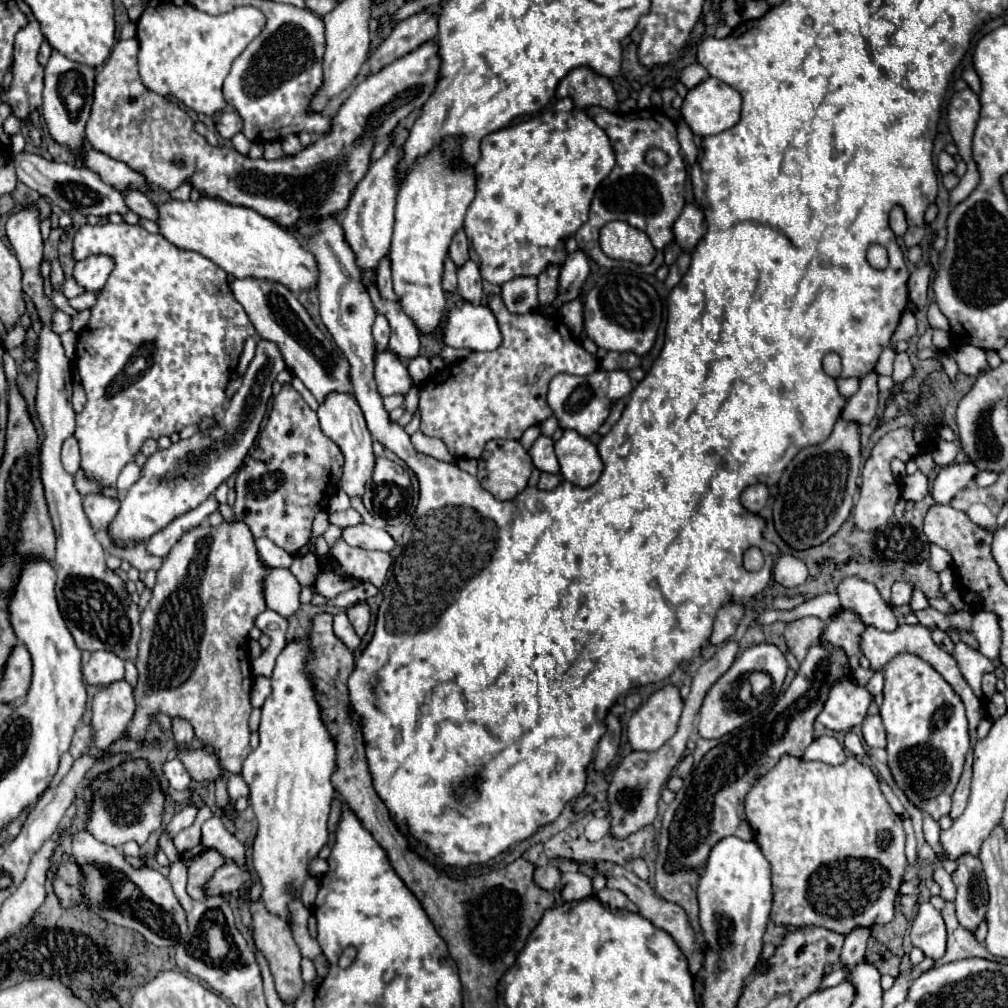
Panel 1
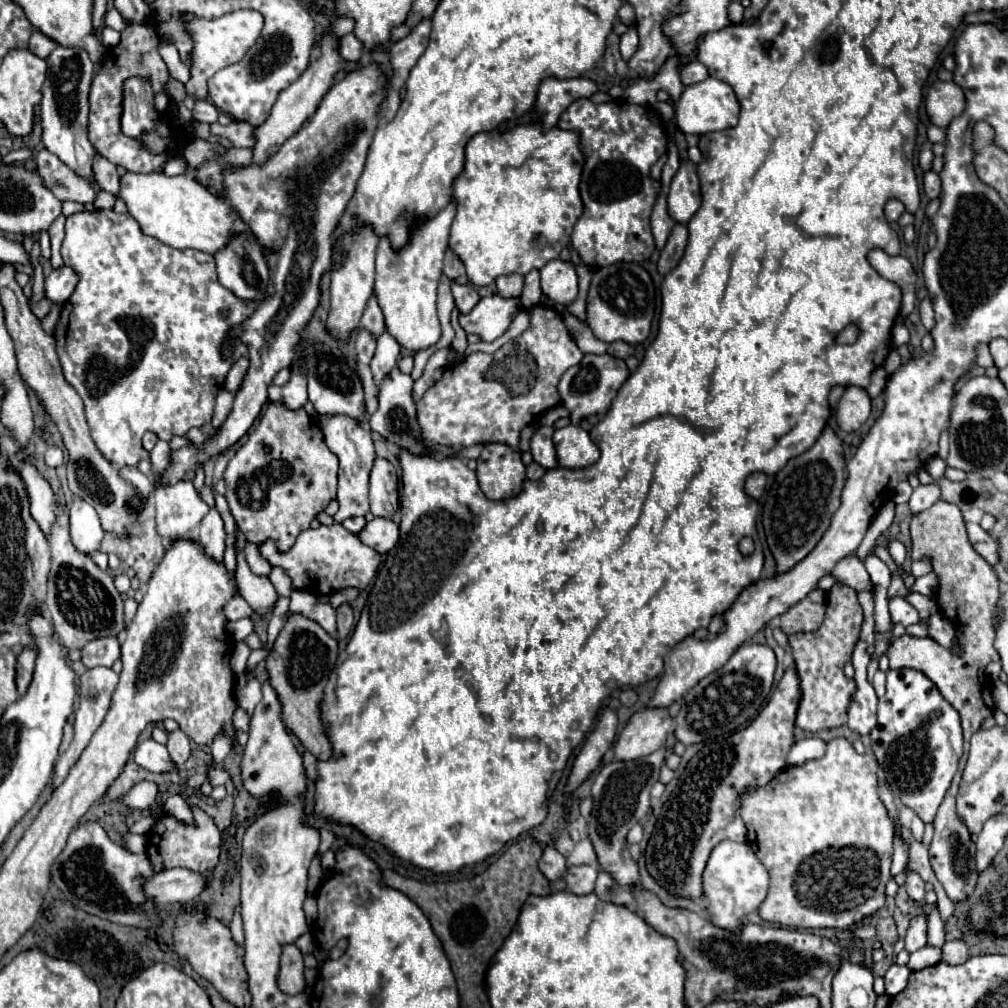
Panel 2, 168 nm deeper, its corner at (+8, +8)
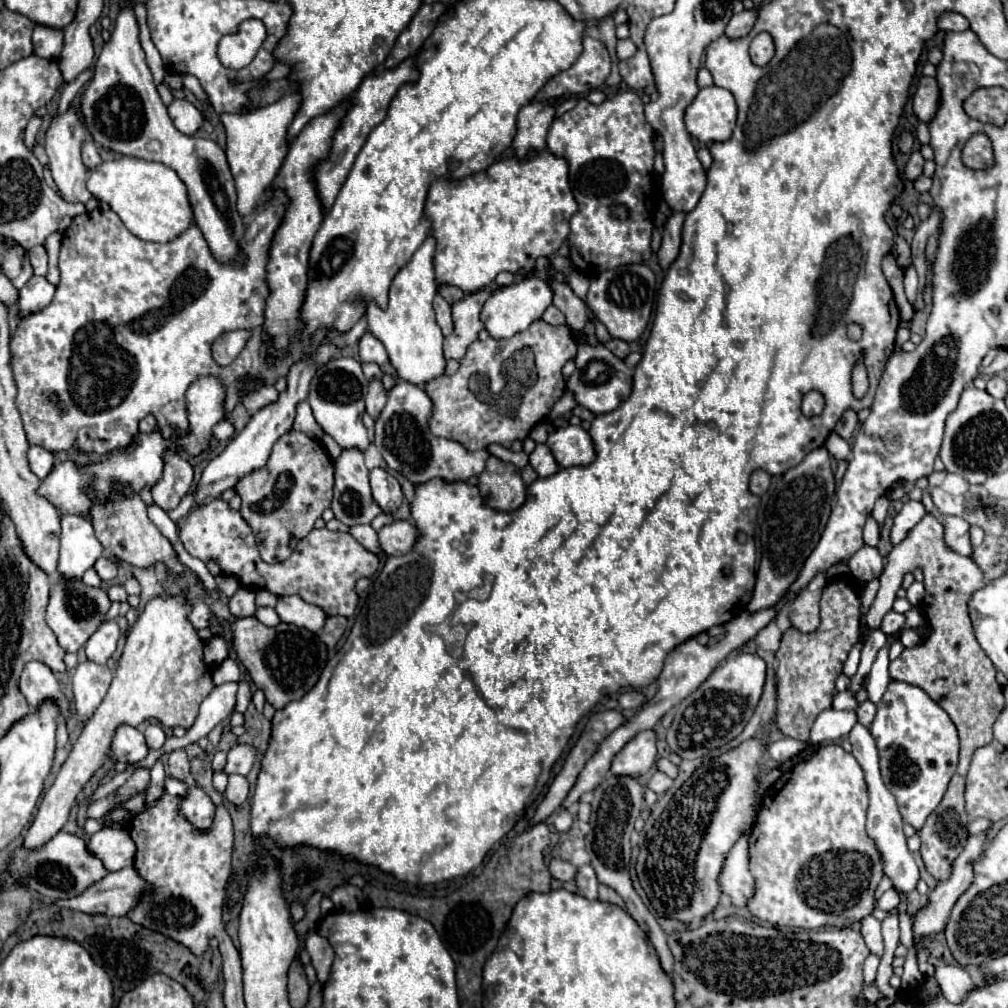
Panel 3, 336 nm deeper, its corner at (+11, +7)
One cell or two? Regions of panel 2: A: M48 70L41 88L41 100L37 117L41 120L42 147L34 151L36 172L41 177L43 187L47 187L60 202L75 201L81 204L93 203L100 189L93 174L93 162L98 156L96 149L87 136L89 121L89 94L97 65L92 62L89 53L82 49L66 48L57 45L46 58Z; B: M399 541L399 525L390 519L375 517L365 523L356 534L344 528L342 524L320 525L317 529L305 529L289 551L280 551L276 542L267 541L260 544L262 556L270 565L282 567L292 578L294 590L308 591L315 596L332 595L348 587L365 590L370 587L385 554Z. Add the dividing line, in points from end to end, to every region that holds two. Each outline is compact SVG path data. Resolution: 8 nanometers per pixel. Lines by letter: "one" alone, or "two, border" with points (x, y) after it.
A: two, border (42, 147), (53, 152), (76, 172), (84, 176), (93, 174)
B: two, border (354, 535), (369, 546), (383, 555)

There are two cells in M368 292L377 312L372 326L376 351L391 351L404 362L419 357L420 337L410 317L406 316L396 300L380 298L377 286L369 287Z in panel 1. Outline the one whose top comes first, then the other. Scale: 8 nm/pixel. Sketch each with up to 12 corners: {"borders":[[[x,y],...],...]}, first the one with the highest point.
{"borders":[[[368,292],[390,325],[387,351],[404,362],[419,357],[420,337],[396,300]],[[377,313],[372,336],[377,352],[387,350],[390,325]]]}

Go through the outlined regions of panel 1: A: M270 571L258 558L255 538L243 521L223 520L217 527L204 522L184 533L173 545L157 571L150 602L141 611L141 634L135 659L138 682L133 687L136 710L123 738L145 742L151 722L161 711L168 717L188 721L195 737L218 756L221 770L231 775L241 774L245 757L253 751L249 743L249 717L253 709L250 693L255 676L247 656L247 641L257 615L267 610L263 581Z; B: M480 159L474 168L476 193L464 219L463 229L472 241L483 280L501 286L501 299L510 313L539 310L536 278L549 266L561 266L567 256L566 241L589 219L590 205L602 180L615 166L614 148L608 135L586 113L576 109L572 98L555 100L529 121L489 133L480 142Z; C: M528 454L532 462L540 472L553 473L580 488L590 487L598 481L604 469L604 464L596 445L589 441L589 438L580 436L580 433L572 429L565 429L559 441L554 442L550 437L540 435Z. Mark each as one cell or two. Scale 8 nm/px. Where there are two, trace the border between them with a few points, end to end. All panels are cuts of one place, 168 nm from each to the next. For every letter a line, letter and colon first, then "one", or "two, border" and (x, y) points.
A: one
B: two, border (537, 277), (518, 275), (507, 280), (501, 286)
C: two, border (555, 442), (554, 452), (559, 464), (559, 474)

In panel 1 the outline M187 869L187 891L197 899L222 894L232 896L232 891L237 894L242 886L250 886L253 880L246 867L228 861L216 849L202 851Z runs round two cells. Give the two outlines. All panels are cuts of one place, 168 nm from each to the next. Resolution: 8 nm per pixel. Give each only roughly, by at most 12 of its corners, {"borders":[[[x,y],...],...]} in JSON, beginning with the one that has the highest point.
{"borders":[[[202,851],[188,869],[188,894],[205,898],[204,884],[228,862]],[[228,861],[204,884],[206,897],[237,894],[250,886],[246,867]]]}

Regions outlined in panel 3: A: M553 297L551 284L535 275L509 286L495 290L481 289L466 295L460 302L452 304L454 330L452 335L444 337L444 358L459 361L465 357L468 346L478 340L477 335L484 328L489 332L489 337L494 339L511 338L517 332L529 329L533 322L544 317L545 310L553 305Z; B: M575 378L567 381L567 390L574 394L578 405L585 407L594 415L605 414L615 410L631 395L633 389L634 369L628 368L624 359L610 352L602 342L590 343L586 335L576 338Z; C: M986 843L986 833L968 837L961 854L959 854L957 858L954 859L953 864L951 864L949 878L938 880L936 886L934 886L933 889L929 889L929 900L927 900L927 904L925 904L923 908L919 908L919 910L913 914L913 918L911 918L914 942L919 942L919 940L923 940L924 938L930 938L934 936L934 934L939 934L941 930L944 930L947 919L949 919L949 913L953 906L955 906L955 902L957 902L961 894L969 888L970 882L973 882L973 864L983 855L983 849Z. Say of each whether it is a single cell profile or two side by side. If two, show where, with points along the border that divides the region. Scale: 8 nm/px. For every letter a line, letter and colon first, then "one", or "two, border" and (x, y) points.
A: two, border (492, 290), (484, 301), (479, 315), (484, 327)
B: one
C: one

